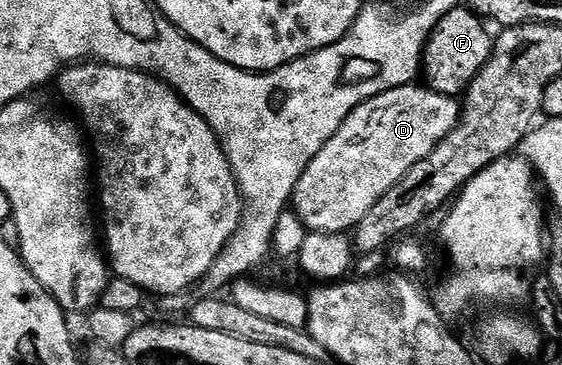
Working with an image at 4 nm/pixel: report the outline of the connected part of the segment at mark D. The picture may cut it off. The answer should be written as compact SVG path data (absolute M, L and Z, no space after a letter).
M416 83L404 84L402 88L392 88L383 94L379 94L375 98L371 98L367 102L363 102L357 107L354 112L347 117L343 122L343 126L339 131L332 136L327 142L327 146L323 146L323 150L319 150L319 154L313 161L310 162L307 170L303 174L303 178L297 183L297 188L293 191L293 198L291 201L292 207L295 209L296 214L300 217L302 224L305 225L309 232L344 232L346 234L352 233L356 229L358 222L363 218L367 218L367 214L371 210L371 206L375 206L379 202L379 198L383 198L383 194L387 194L394 186L403 179L403 177L416 166L419 162L423 162L435 150L437 146L449 134L457 129L458 124L461 122L463 115L463 108L458 101L451 96L445 96L442 92L437 92L431 87L422 86L417 88Z

